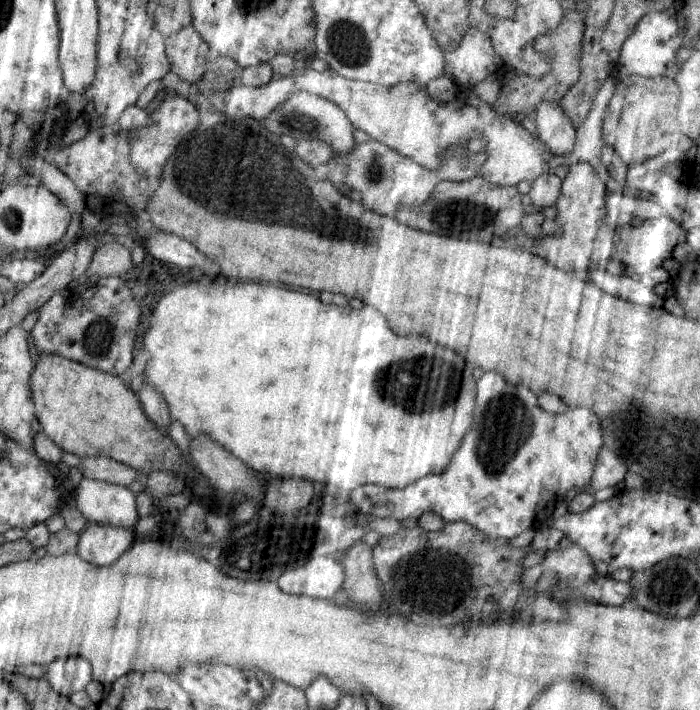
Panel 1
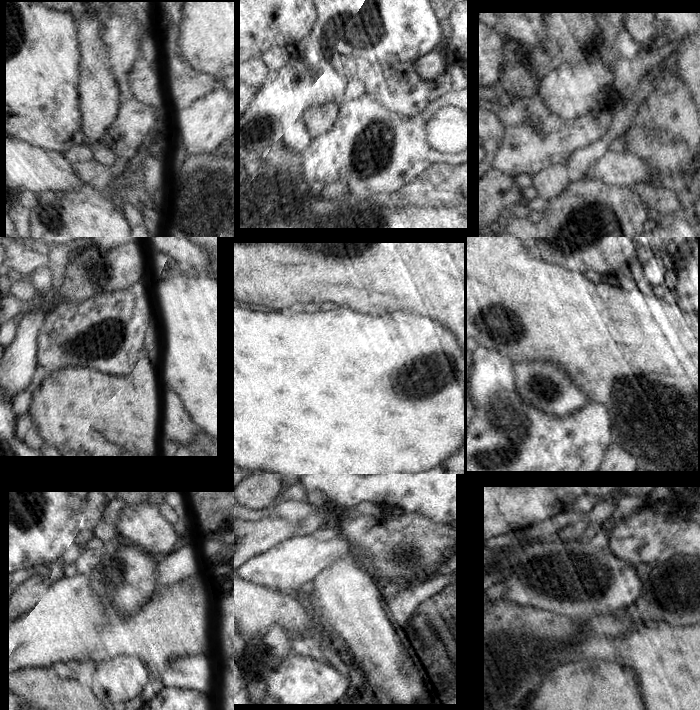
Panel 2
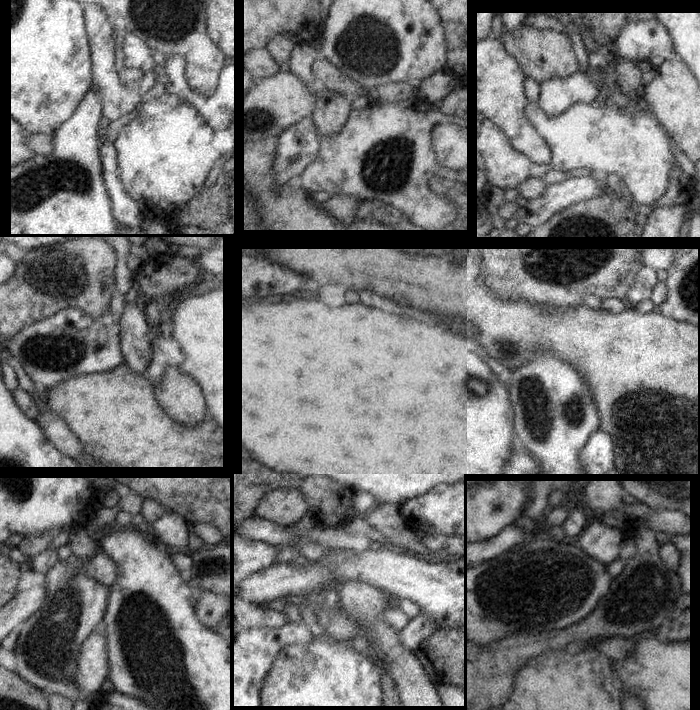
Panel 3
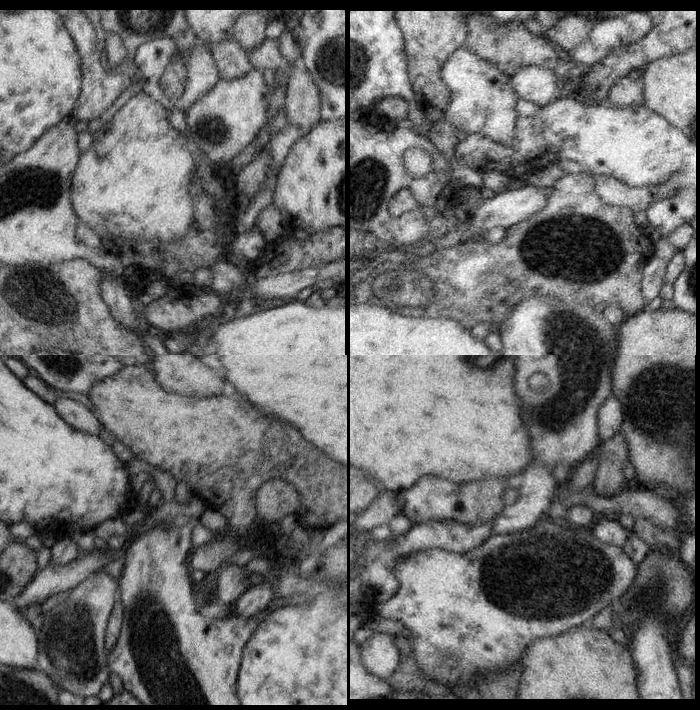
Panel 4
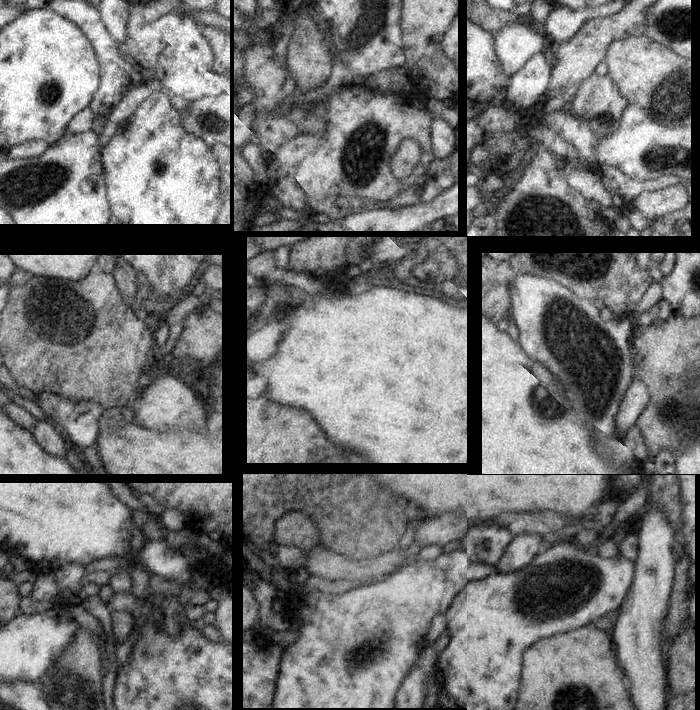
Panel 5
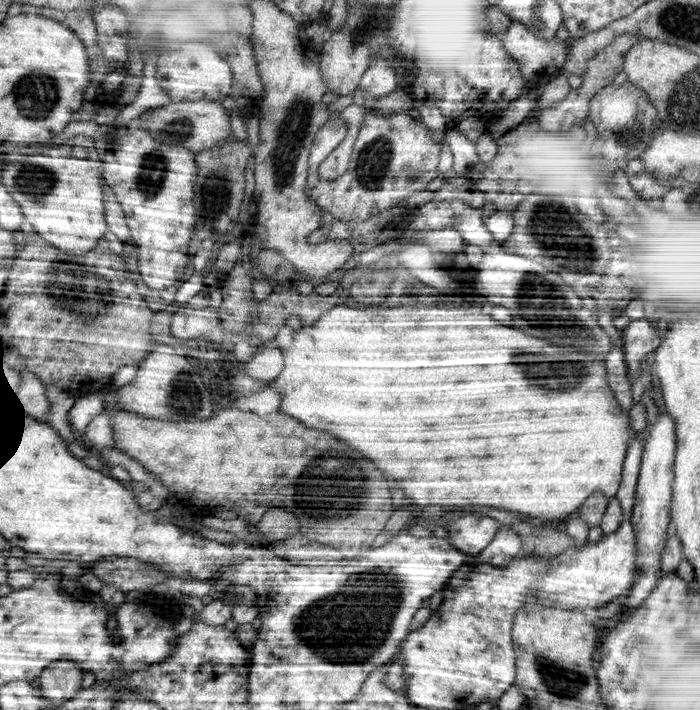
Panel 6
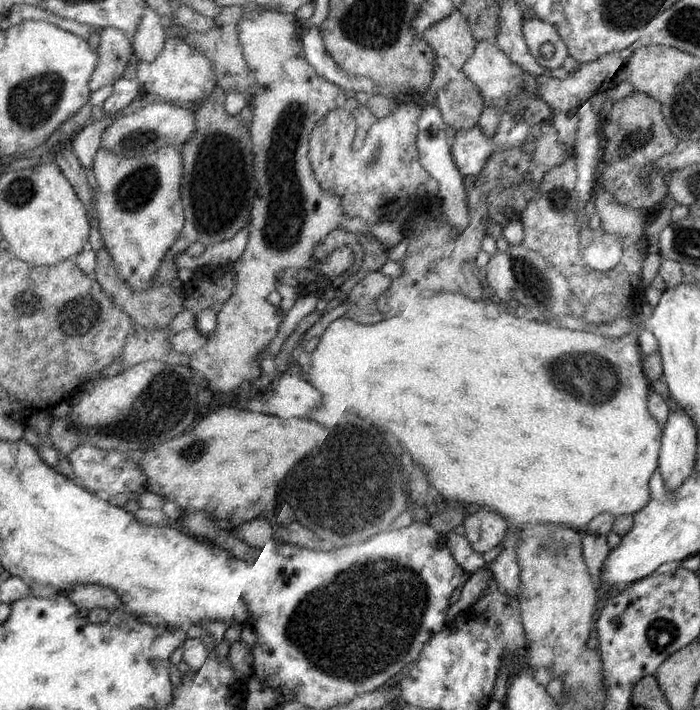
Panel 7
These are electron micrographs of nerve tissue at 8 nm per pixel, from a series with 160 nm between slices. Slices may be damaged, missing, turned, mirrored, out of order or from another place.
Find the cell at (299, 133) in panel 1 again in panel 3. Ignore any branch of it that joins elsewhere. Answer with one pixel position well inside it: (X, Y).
(274, 104)

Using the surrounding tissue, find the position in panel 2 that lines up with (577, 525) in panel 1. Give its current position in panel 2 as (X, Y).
(597, 526)

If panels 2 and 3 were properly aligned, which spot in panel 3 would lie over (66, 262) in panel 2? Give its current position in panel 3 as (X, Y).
(33, 266)

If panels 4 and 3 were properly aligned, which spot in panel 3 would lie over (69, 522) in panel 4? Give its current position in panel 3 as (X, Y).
(42, 539)

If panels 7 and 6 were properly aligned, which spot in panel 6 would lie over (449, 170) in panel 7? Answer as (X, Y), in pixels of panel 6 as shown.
(448, 158)

